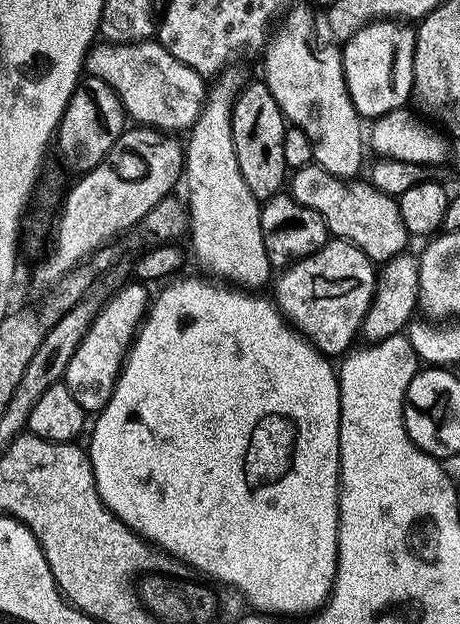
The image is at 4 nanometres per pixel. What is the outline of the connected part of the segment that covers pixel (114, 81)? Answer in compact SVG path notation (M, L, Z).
M156 41L94 42L85 56L84 70L104 86L106 83L106 88L120 97L126 116L143 127L155 127L166 133L188 132L205 103L207 83L203 76L183 65L183 61L175 61Z

